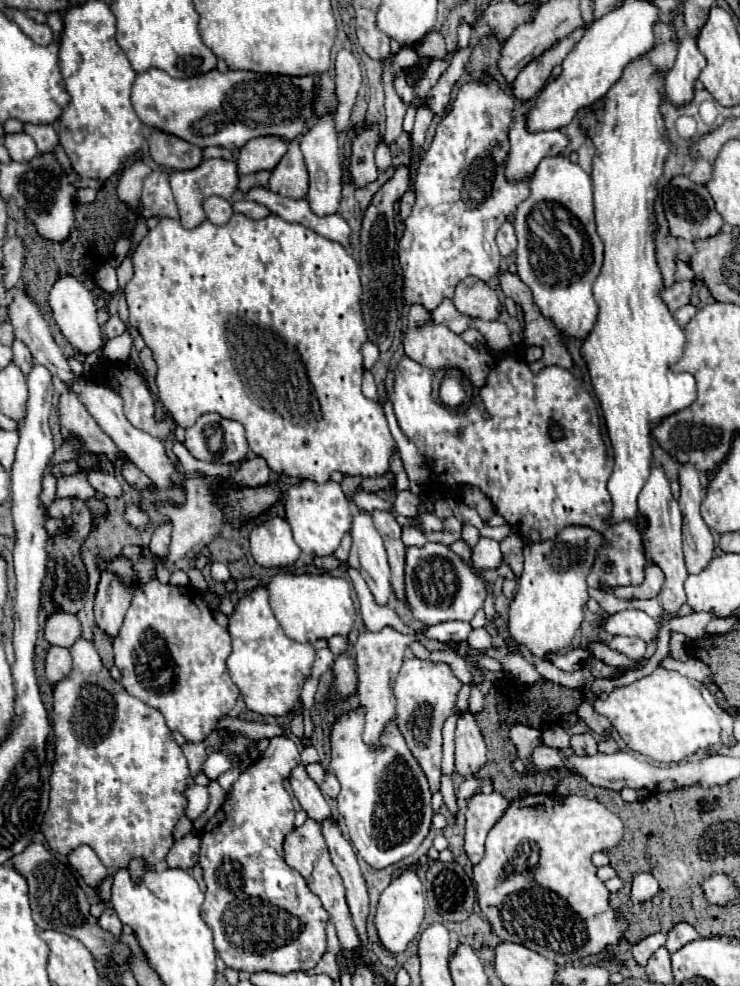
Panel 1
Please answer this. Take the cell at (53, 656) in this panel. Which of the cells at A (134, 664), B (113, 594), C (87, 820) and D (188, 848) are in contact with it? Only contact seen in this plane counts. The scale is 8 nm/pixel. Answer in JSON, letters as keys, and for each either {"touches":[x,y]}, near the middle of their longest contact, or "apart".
{"A":"apart","B":"apart","C":{"touches":[70,668]},"D":"apart"}

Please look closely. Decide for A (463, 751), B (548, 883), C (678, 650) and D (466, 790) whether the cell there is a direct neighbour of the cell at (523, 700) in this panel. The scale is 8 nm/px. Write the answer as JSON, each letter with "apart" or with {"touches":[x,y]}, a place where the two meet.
{"A":{"touches":[484,742]},"B":{"touches":[532,793]},"C":"apart","D":{"touches":[481,778]}}

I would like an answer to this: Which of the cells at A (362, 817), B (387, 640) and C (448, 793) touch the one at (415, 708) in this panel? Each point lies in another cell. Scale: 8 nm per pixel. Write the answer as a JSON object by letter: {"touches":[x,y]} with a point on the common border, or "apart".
{"A":{"touches":[413,756]},"B":{"touches":[393,689]},"C":{"touches":[439,781]}}

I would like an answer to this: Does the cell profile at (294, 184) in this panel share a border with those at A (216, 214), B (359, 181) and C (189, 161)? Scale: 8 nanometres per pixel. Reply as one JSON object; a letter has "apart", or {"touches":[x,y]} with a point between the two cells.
{"A":"apart","B":"apart","C":"apart"}

